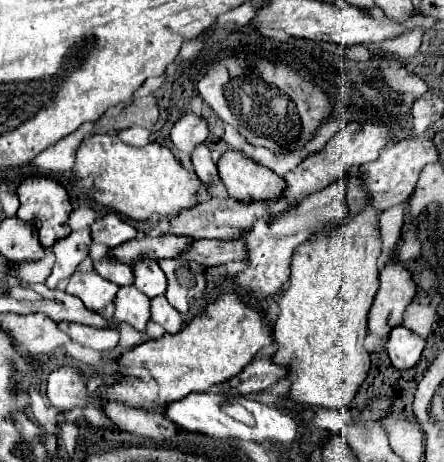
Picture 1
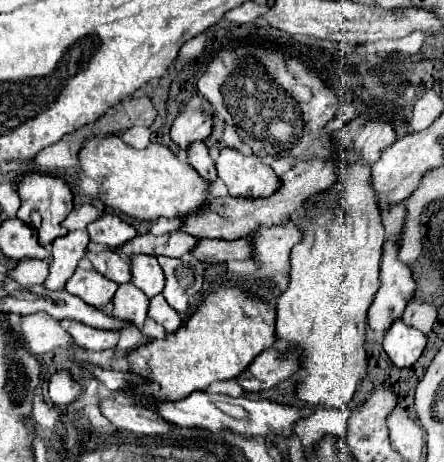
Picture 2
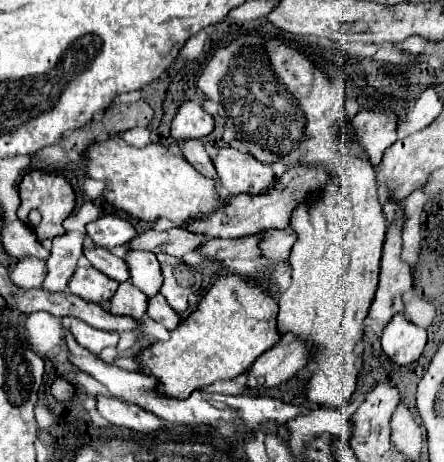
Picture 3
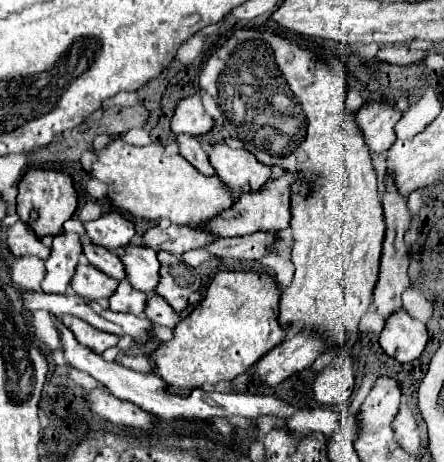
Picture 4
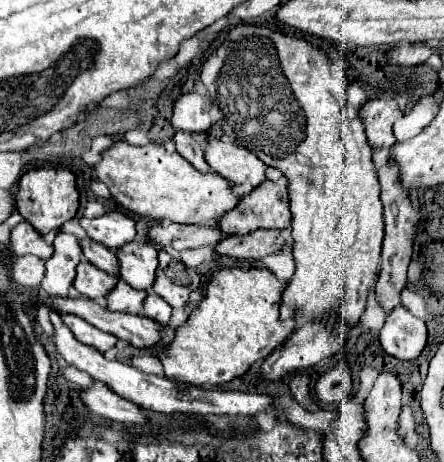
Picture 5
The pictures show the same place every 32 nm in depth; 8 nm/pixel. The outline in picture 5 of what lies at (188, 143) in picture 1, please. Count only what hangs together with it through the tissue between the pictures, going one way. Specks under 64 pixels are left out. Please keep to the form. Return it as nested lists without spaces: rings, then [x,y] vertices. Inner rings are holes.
[[[198,92],[184,94],[174,104],[172,128],[176,132],[208,132],[212,126],[212,118],[208,114],[206,100]]]

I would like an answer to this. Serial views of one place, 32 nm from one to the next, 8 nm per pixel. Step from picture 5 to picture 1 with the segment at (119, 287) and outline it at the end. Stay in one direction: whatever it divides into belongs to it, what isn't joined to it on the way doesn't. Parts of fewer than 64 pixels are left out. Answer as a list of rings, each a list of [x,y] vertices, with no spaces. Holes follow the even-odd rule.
[[[134,286],[120,288],[114,306],[118,324],[130,324],[138,332],[146,330],[146,324],[150,322],[150,298],[146,298],[140,290],[136,290]]]

